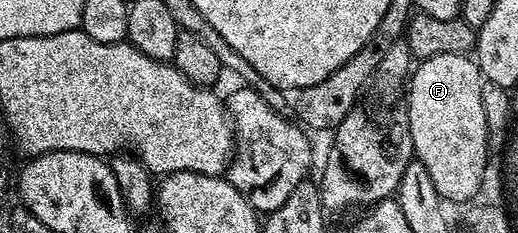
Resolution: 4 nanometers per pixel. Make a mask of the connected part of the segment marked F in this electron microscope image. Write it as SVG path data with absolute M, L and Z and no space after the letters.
M466 54L424 58L409 78L405 125L413 140L414 157L425 164L433 188L448 203L469 201L482 188L487 174L489 143L485 108L481 108L484 81L478 61Z

